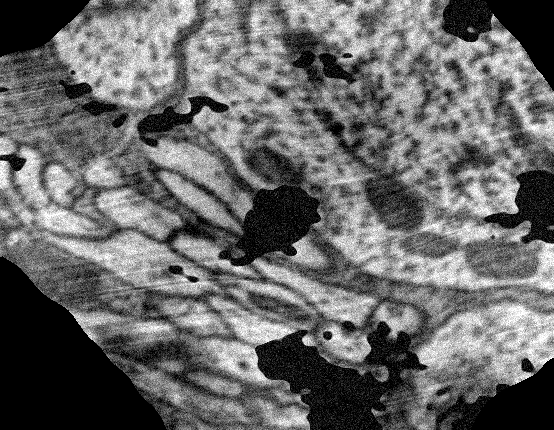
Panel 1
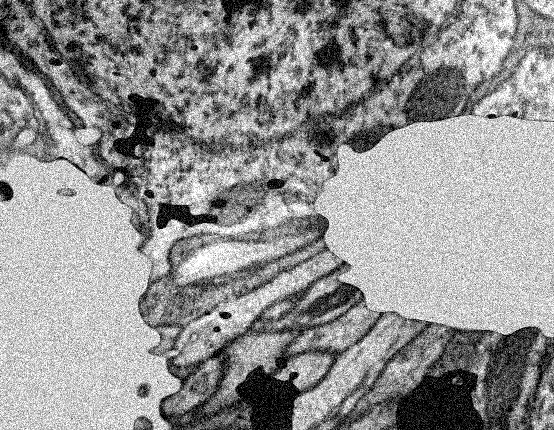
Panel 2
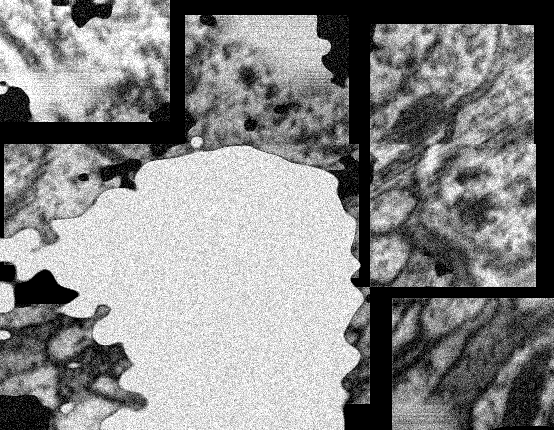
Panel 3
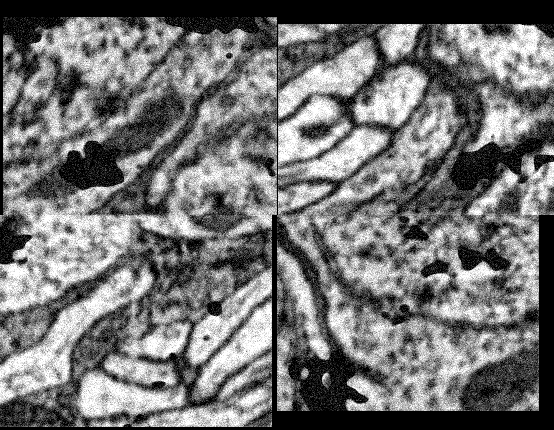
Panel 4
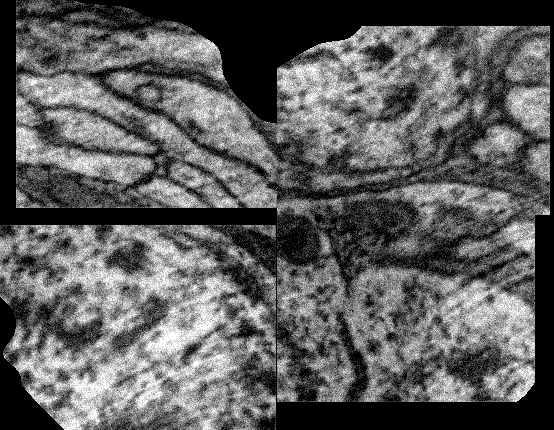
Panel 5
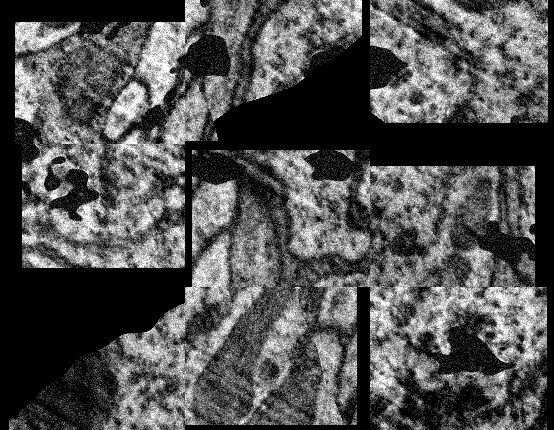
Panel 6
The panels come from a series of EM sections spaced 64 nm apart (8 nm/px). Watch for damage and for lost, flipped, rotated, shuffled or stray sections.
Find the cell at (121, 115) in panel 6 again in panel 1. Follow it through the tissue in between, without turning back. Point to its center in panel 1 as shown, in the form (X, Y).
(100, 172)

